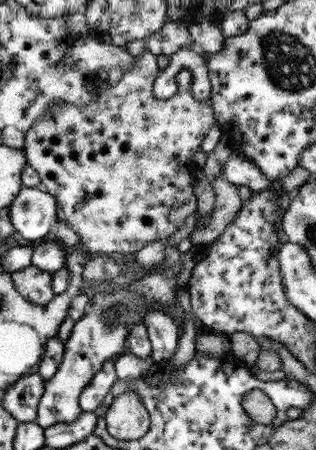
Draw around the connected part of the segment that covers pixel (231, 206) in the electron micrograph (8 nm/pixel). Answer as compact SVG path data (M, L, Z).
M220 169L216 181L212 183L216 197L215 207L210 223L204 229L193 233L196 243L209 244L218 239L242 209L242 199L238 189L223 179L223 172L223 169Z

